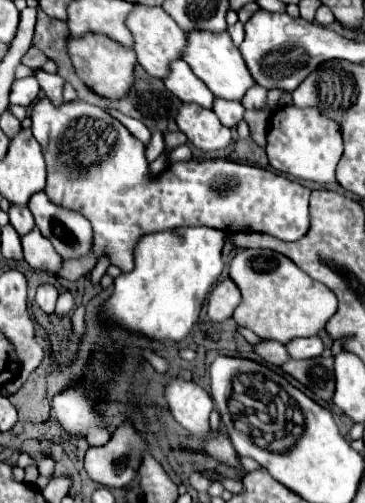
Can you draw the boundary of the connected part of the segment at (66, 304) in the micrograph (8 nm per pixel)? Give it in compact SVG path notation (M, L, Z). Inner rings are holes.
M62 293L62 295L58 297L56 313L58 313L60 317L66 317L66 315L70 315L72 309L74 309L74 297L72 297L70 293Z

